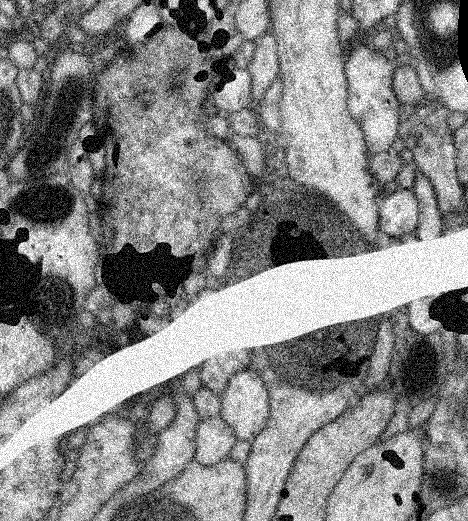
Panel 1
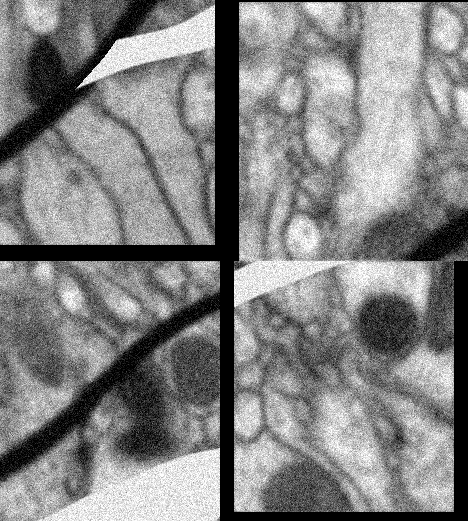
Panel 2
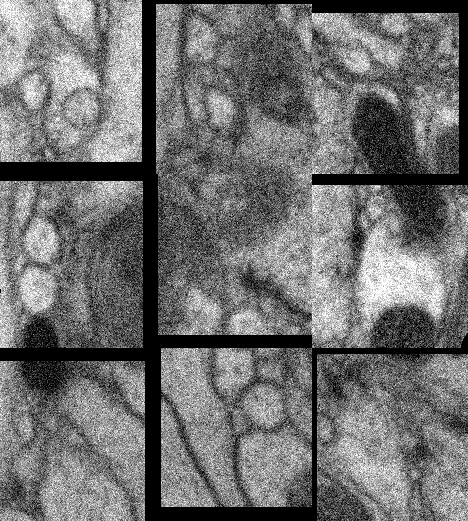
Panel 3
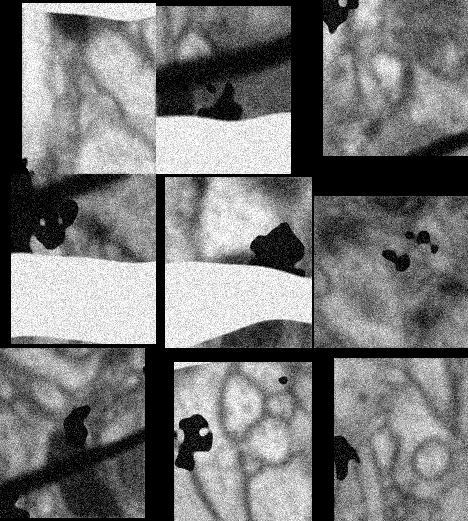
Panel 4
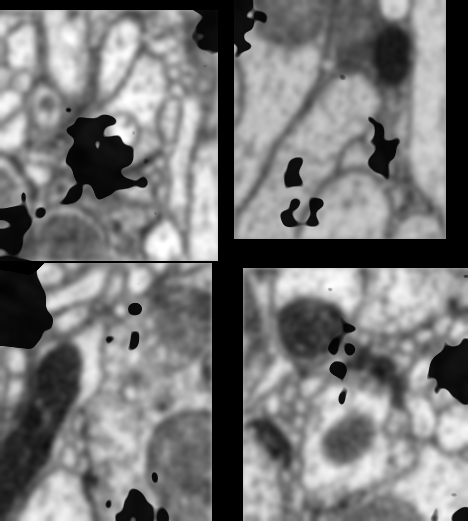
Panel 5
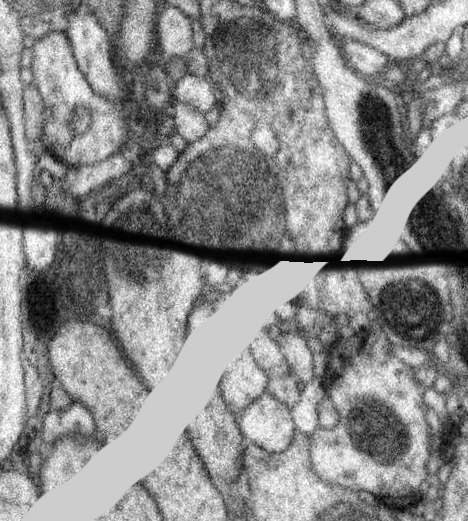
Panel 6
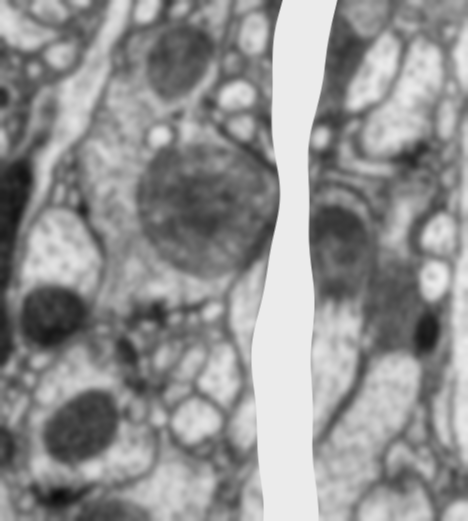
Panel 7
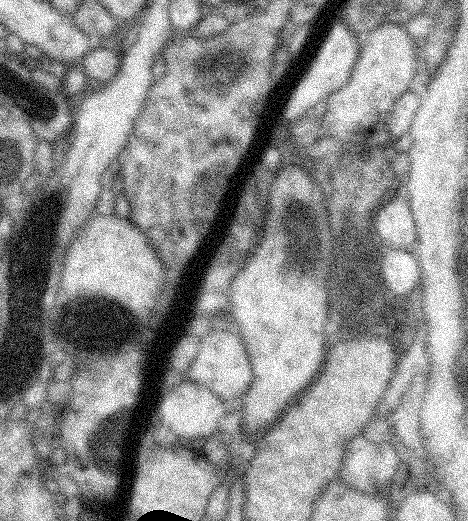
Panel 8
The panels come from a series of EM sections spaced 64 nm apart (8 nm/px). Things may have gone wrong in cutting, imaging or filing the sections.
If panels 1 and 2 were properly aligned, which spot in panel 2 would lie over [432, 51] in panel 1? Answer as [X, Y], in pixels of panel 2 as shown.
[267, 54]

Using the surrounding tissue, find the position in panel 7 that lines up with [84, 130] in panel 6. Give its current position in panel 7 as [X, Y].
[393, 131]

